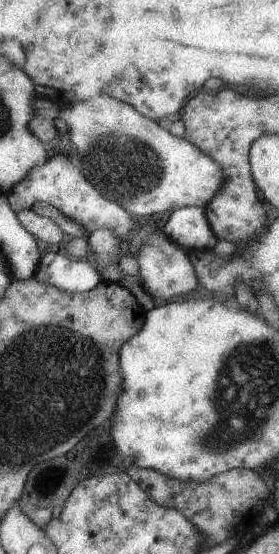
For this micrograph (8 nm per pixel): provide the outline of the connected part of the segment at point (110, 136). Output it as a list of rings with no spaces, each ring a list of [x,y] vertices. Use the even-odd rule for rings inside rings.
[[[96,95],[66,107],[61,105],[57,117],[68,127],[70,142],[82,160],[90,185],[129,215],[151,216],[186,206],[205,208],[224,185],[223,167],[207,152],[183,137],[170,135],[162,122],[148,119],[114,98]]]

